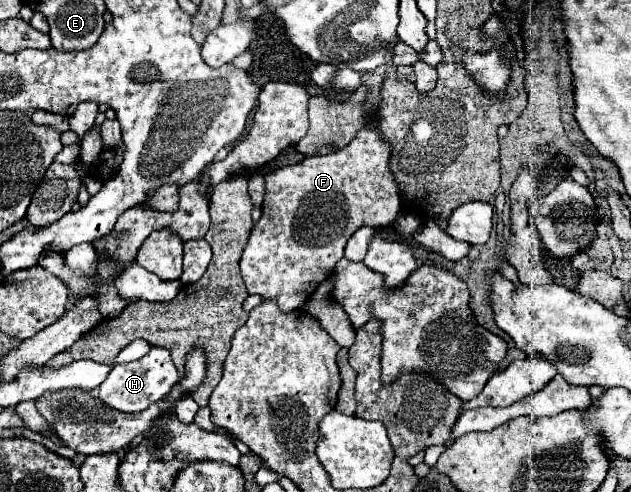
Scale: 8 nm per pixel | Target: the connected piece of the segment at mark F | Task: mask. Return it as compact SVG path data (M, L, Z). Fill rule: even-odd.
M372 124L362 128L358 136L338 152L312 156L302 160L300 164L284 166L268 174L262 218L254 226L240 260L242 280L248 294L260 294L266 296L266 300L274 300L282 312L302 308L314 294L316 286L330 278L336 262L344 256L344 246L348 238L360 226L390 226L398 216L400 196L396 182L388 170L388 156L390 144L380 138L378 128Z

